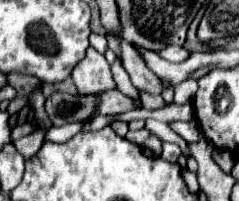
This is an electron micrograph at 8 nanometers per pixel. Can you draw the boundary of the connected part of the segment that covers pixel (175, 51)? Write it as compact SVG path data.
M167 45L167 47L159 49L157 53L159 53L159 57L163 57L163 59L167 59L171 63L179 63L179 61L183 61L183 59L189 57L189 51L183 49L183 47L179 47L179 45Z

